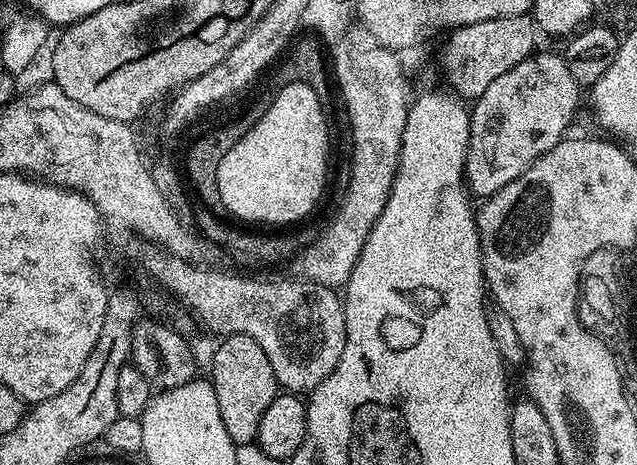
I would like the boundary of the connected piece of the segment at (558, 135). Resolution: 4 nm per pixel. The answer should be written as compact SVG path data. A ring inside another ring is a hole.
M542 51L490 81L486 93L471 104L472 142L466 153L464 178L473 196L498 193L565 138L564 130L572 123L582 88L570 77L563 54Z

